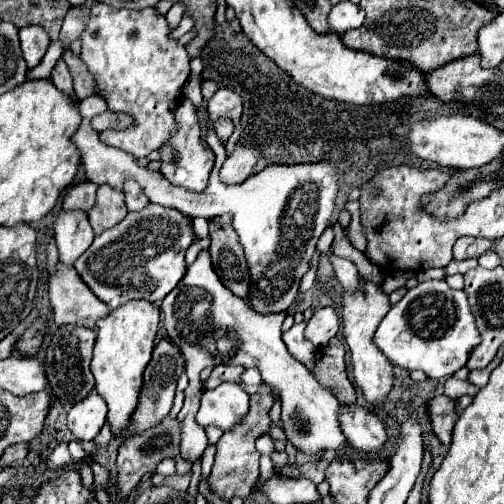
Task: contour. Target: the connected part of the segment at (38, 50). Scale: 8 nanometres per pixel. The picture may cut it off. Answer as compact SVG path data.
M24 27L20 29L20 41L22 41L22 53L28 67L30 69L36 67L50 45L48 33L44 31L44 27Z

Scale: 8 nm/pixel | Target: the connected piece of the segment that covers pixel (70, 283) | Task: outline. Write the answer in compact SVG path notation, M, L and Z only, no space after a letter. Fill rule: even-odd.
M58 261L56 271L48 277L50 303L56 325L76 323L84 327L94 327L96 319L110 313L76 273L74 265L64 265Z

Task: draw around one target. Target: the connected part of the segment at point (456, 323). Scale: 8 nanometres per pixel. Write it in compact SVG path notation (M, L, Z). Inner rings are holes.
M422 281L388 311L374 341L392 365L406 371L420 369L430 379L446 379L466 365L472 349L480 343L480 333L462 289L452 289L446 281Z

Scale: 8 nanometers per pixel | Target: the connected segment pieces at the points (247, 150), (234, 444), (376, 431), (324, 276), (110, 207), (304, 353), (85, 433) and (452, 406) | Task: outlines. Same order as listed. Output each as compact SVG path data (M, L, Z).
M238 141L234 153L224 161L224 165L220 169L220 179L228 185L244 183L254 173L254 167L260 159L262 159L262 155L258 153L258 149L242 145Z
M262 383L260 391L250 397L250 409L244 415L244 419L240 423L232 425L232 429L224 431L224 435L216 443L216 461L214 461L214 467L212 467L212 473L210 473L210 487L214 489L216 495L230 501L234 495L244 499L254 491L254 485L256 485L256 479L258 479L258 459L260 459L260 453L256 451L254 443L260 435L270 431L272 421L268 417L268 413L270 413L272 403L274 403L272 387Z
M342 405L338 413L338 421L348 443L370 457L376 457L386 443L386 429L380 417L362 405Z
M320 255L320 265L318 265L318 281L322 283L322 281L328 281L328 279L332 279L332 277L334 277L334 269L332 269L332 265L330 265L328 257L326 257L326 255Z
M100 185L96 193L96 203L88 211L90 225L96 235L100 235L104 229L110 229L112 225L120 223L126 217L124 207L124 195L118 189L112 189L110 185Z
M304 323L300 325L294 325L288 333L282 335L288 351L292 353L294 359L298 359L302 365L308 367L308 371L312 373L314 369L314 361L316 361L316 347L304 337Z
M92 391L68 413L68 429L78 441L92 441L106 421L106 401Z
M440 395L440 397L434 397L430 401L428 409L430 409L430 419L432 419L432 427L434 427L436 437L444 445L450 445L450 441L452 441L452 429L454 429L454 423L458 419L456 401L446 397L446 395Z

